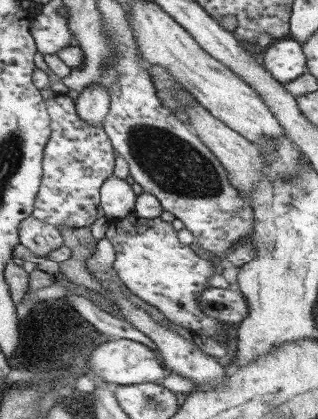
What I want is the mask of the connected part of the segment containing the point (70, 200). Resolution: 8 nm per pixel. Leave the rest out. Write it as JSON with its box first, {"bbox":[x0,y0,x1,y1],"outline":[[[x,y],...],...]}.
{"bbox":[33,93,115,228],"outline":[[[65,93],[50,94],[47,99],[47,110],[51,116],[51,137],[45,147],[43,158],[43,180],[39,194],[35,197],[33,215],[42,221],[51,223],[55,228],[61,225],[66,228],[83,228],[99,220],[102,207],[102,185],[111,178],[115,168],[115,150],[103,126],[94,126],[83,120],[77,111],[77,101]]]}

